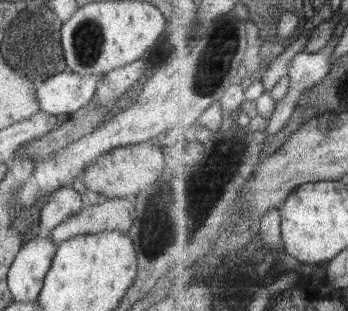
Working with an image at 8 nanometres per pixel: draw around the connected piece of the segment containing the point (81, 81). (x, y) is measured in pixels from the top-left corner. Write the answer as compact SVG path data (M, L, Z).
M70 70L48 77L35 89L40 110L50 115L67 117L90 108L95 86L103 74L79 74Z

